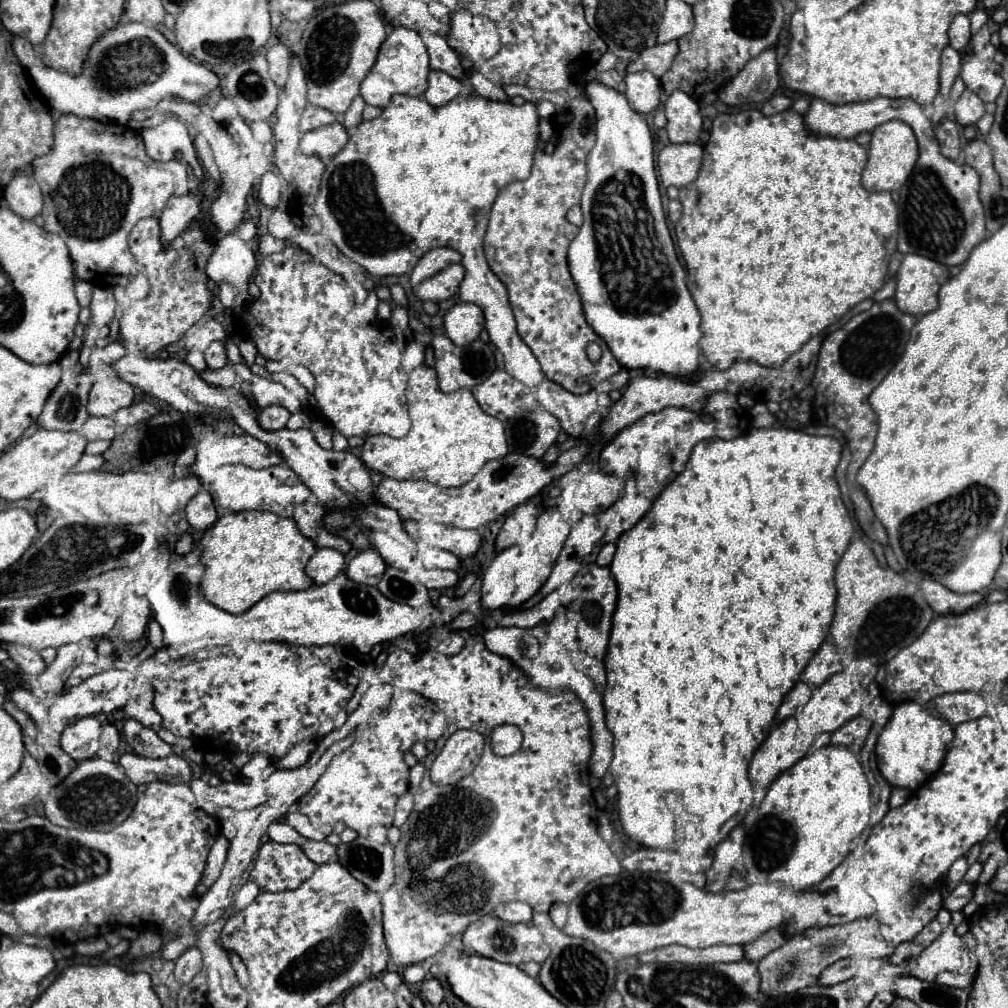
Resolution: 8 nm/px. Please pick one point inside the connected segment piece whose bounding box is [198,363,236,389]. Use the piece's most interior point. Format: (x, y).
(226, 377)

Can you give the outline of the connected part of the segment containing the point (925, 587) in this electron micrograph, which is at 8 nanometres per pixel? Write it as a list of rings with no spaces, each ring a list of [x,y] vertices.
[[[926,579],[922,581],[922,591],[926,601],[932,605],[932,609],[940,615],[954,615],[954,613],[966,613],[968,609],[980,605],[984,601],[984,593],[968,593],[968,595],[960,595],[950,591],[948,587],[944,587],[938,581]]]

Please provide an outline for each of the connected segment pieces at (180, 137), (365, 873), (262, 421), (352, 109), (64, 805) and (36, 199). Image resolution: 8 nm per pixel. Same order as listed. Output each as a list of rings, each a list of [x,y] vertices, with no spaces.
[[[168,117],[156,127],[140,129],[140,137],[144,141],[146,155],[150,159],[156,159],[156,161],[180,159],[180,161],[190,163],[192,167],[198,165],[188,129],[176,117]]]
[[[356,837],[352,843],[338,843],[336,845],[336,861],[348,869],[352,877],[366,885],[368,891],[382,895],[394,885],[394,845],[390,843],[376,843],[366,837]]]
[[[270,405],[258,413],[258,425],[266,431],[280,431],[286,427],[290,413],[280,405]]]
[[[358,95],[358,97],[354,97],[354,101],[352,101],[352,105],[348,107],[348,111],[340,117],[340,123],[342,123],[342,127],[346,129],[346,131],[352,131],[354,127],[358,127],[360,123],[362,123],[362,111],[364,111],[364,107],[366,107],[366,103],[364,103],[364,99]]]
[[[92,757],[80,761],[58,785],[54,785],[44,799],[44,817],[58,827],[76,827],[76,829],[98,829],[108,831],[122,823],[136,803],[136,783],[128,779],[124,767]]]
[[[20,171],[12,177],[12,181],[4,189],[4,197],[6,197],[10,209],[16,215],[26,217],[26,219],[36,217],[44,205],[42,189],[40,189],[38,181],[24,171]]]

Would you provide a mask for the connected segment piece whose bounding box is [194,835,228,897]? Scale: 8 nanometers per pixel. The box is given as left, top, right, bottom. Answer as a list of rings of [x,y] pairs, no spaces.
[[[220,835],[216,839],[216,843],[212,845],[212,849],[210,849],[206,867],[204,867],[202,877],[200,877],[200,883],[194,889],[194,897],[204,895],[212,887],[212,883],[218,879],[218,875],[220,875],[220,871],[224,867],[224,861],[226,861],[226,851],[228,851],[228,839]]]

